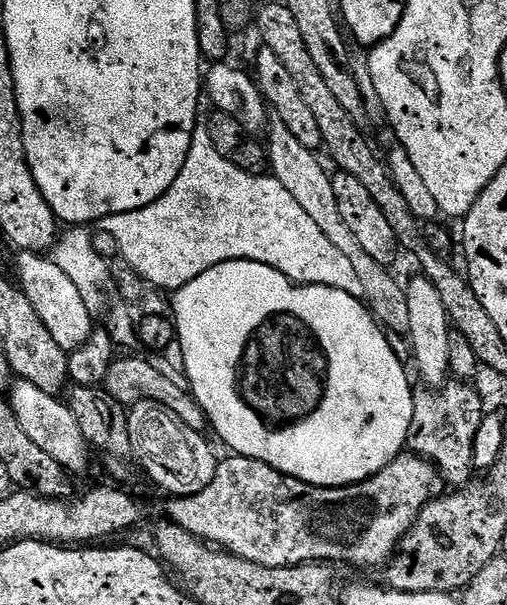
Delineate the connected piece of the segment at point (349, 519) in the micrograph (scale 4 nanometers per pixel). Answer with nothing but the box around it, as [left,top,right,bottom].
[166,454,444,569]

